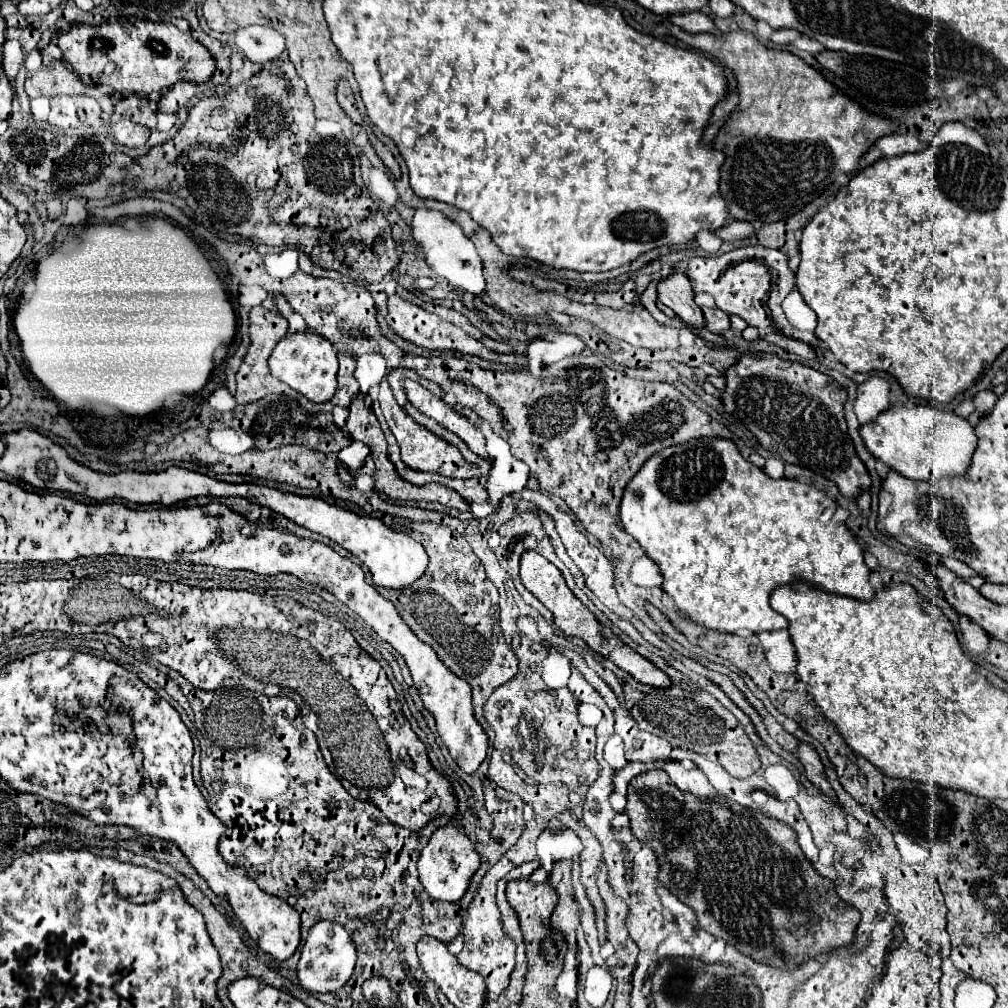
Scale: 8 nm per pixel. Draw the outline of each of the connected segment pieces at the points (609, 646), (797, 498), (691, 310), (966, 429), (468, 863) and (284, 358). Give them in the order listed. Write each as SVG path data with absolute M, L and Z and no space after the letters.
M525 551L521 555L521 573L519 573L519 577L521 577L521 583L525 585L525 589L529 593L533 593L553 613L555 625L567 637L579 637L579 639L583 639L593 651L597 651L599 655L611 659L617 667L621 667L623 671L627 671L629 675L633 675L637 681L645 683L645 685L653 685L653 687L669 687L671 685L671 679L669 679L667 673L663 673L651 661L643 659L639 653L635 653L633 649L629 649L617 635L611 633L611 629L603 627L595 619L595 615L571 593L571 589L567 587L561 571L551 561L547 561L543 555L539 555L537 551Z
M701 439L701 441L689 441L685 445L675 445L669 449L663 449L661 453L653 455L643 467L641 471L633 477L633 481L629 483L629 487L625 489L625 495L621 499L621 523L625 527L625 531L635 537L639 541L639 545L645 549L645 553L657 563L661 575L663 575L663 591L669 593L675 599L675 605L695 623L701 625L705 629L713 629L713 631L721 631L721 633L737 633L739 629L749 629L751 633L759 635L761 631L779 631L779 629L787 629L787 619L779 619L779 613L774 611L769 605L769 597L771 593L781 587L781 585L789 585L793 581L807 581L813 587L821 587L827 593L835 593L835 595L843 595L843 597L853 597L857 601L871 601L875 597L875 587L869 583L869 575L871 569L865 565L863 555L865 549L863 545L857 541L857 537L851 533L851 529L847 529L845 523L835 523L831 521L831 517L837 511L837 503L835 499L827 497L825 493L821 493L817 487L801 483L797 479L771 479L767 477L759 467L755 467L753 463L745 461L737 447L733 445L733 441L729 439Z
M673 271L657 285L659 301L675 311L677 317L681 317L685 323L703 327L703 313L693 303L693 287L689 283L689 277L683 271Z
M931 405L889 407L869 425L861 425L859 433L873 457L885 461L897 473L921 481L965 475L977 447L975 431L965 417L959 417L953 411L939 411Z
M447 823L433 831L427 847L421 851L417 869L419 869L419 881L423 883L425 891L437 899L437 901L459 901L463 893L467 891L471 875L477 871L481 859L475 849L475 843L467 837L465 829L461 825Z
M311 331L287 333L269 355L269 371L273 377L287 383L291 389L305 395L313 403L329 401L337 391L337 353L329 339Z

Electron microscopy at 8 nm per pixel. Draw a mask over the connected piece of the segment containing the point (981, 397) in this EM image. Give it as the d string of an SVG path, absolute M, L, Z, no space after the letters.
M985 389L985 391L979 391L975 397L973 397L973 403L975 403L975 409L979 415L987 415L993 405L997 401L997 395L991 391L991 389Z

